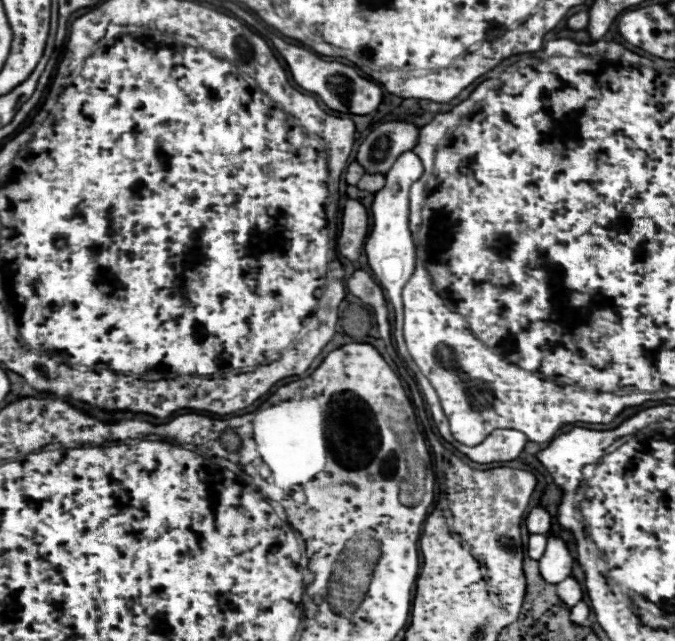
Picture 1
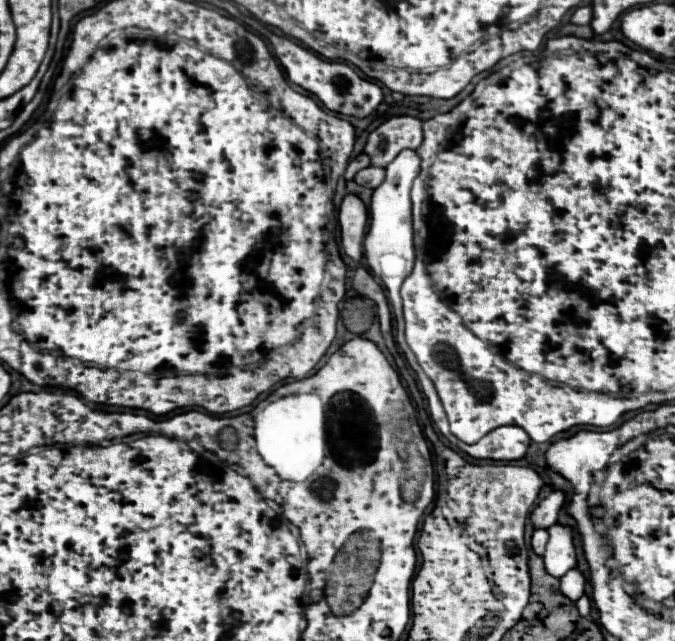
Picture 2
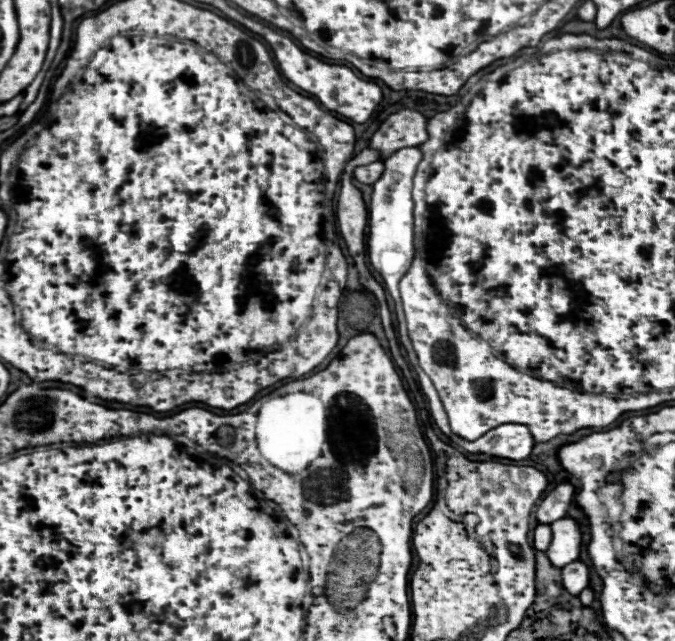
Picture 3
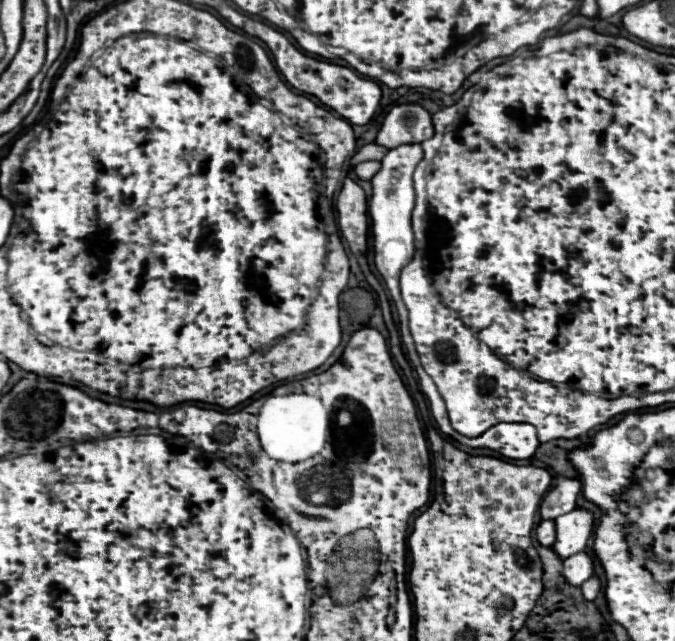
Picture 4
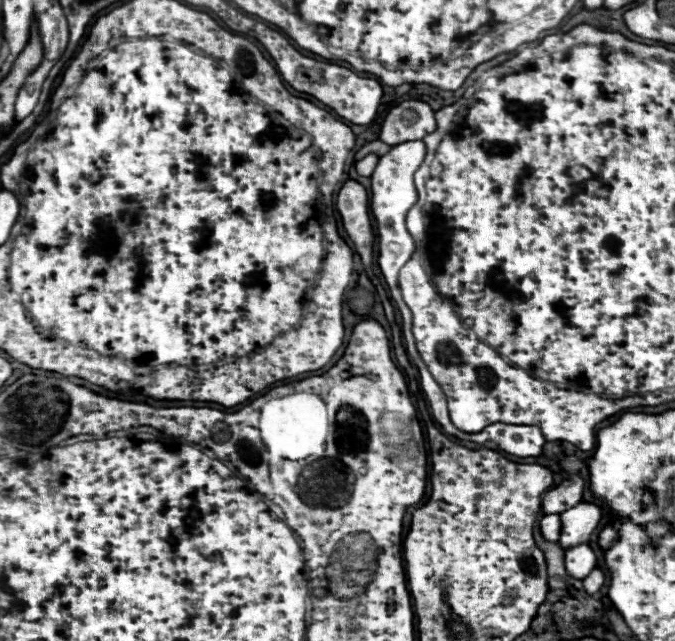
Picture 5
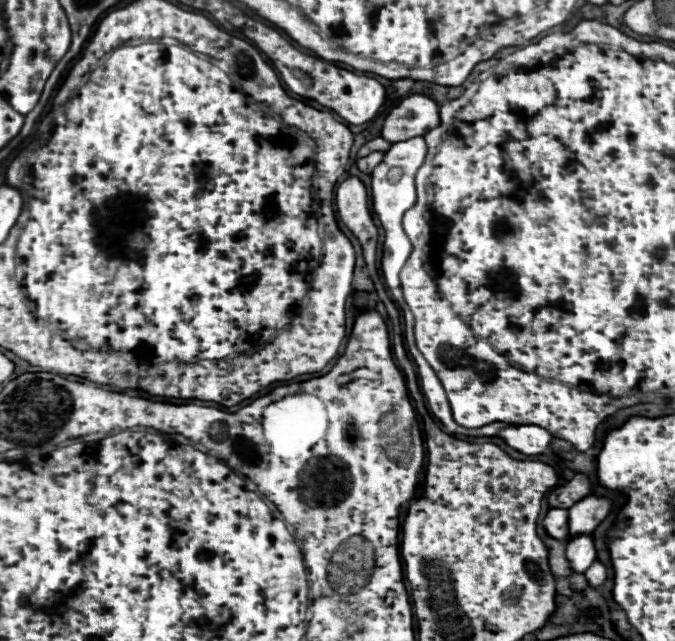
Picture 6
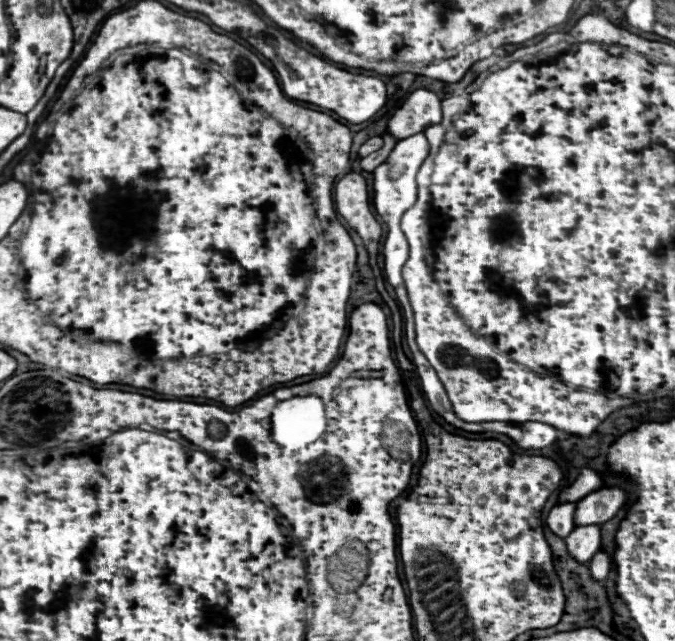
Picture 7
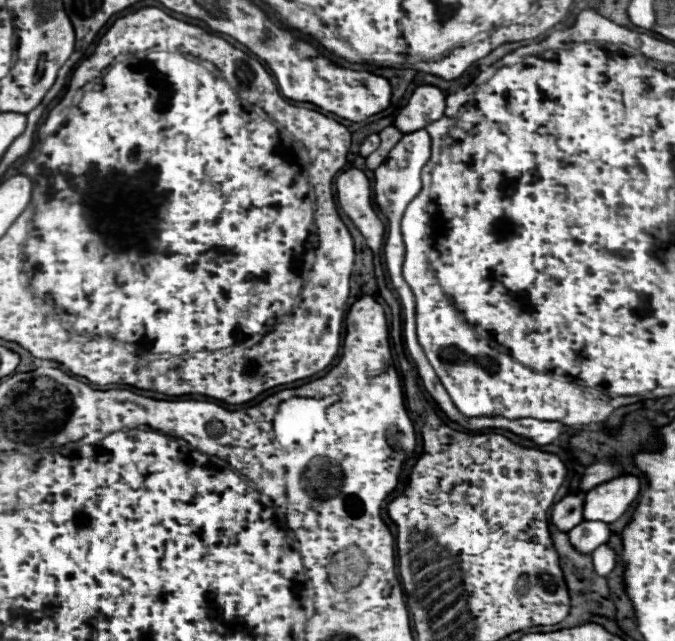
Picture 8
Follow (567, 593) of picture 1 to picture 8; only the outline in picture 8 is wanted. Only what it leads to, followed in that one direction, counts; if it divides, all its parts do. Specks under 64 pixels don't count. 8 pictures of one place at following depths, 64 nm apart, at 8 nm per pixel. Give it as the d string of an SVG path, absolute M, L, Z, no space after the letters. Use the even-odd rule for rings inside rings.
M582 522L574 526L570 532L570 542L578 552L592 554L598 546L606 544L610 538L610 528L606 522Z

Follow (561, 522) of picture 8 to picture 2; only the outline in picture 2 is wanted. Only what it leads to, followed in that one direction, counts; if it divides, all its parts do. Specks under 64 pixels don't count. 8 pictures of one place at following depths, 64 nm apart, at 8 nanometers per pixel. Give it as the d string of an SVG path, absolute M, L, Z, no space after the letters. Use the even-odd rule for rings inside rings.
M534 530L534 534L532 534L532 552L542 556L544 550L546 550L546 544L548 544L548 532L546 530Z

